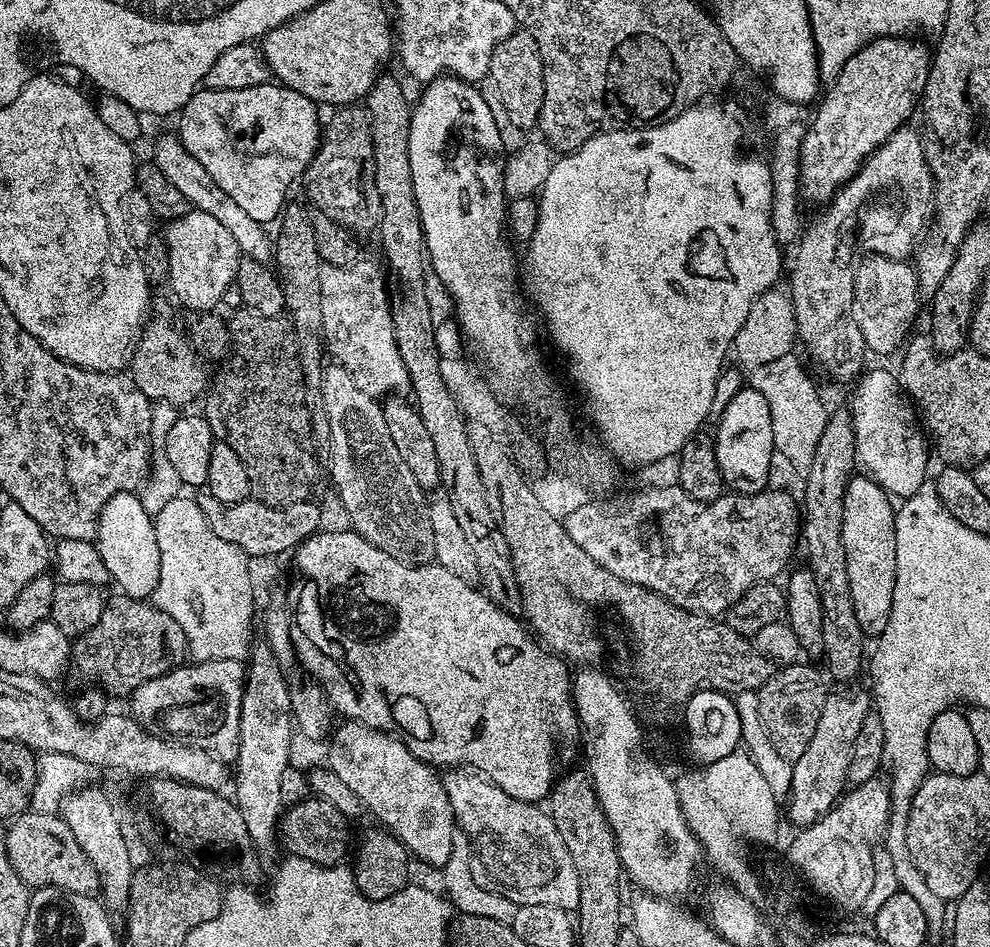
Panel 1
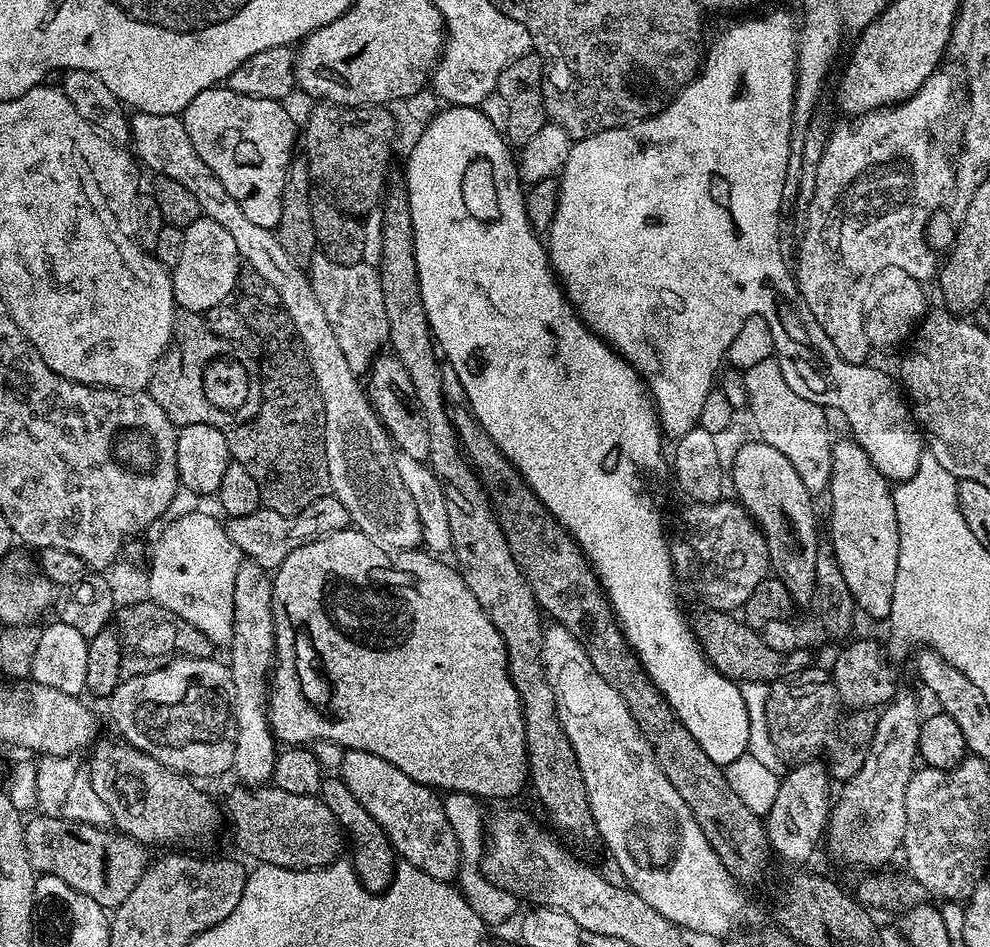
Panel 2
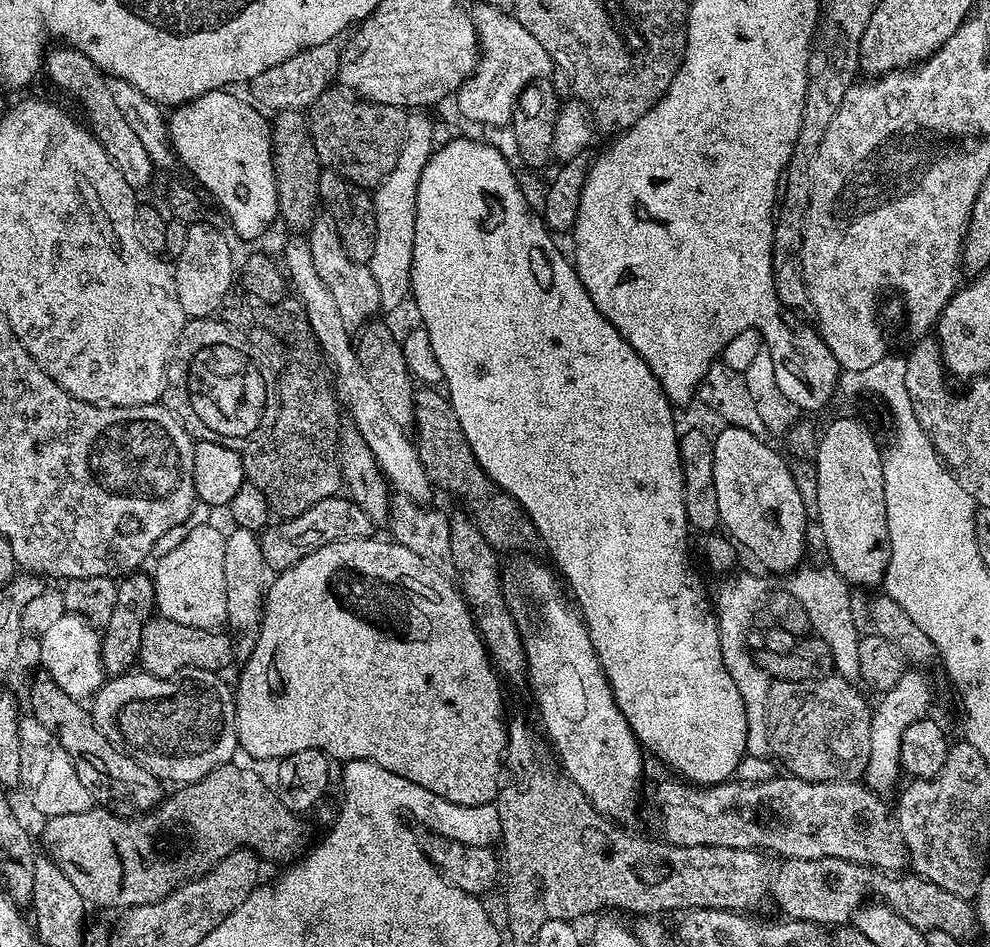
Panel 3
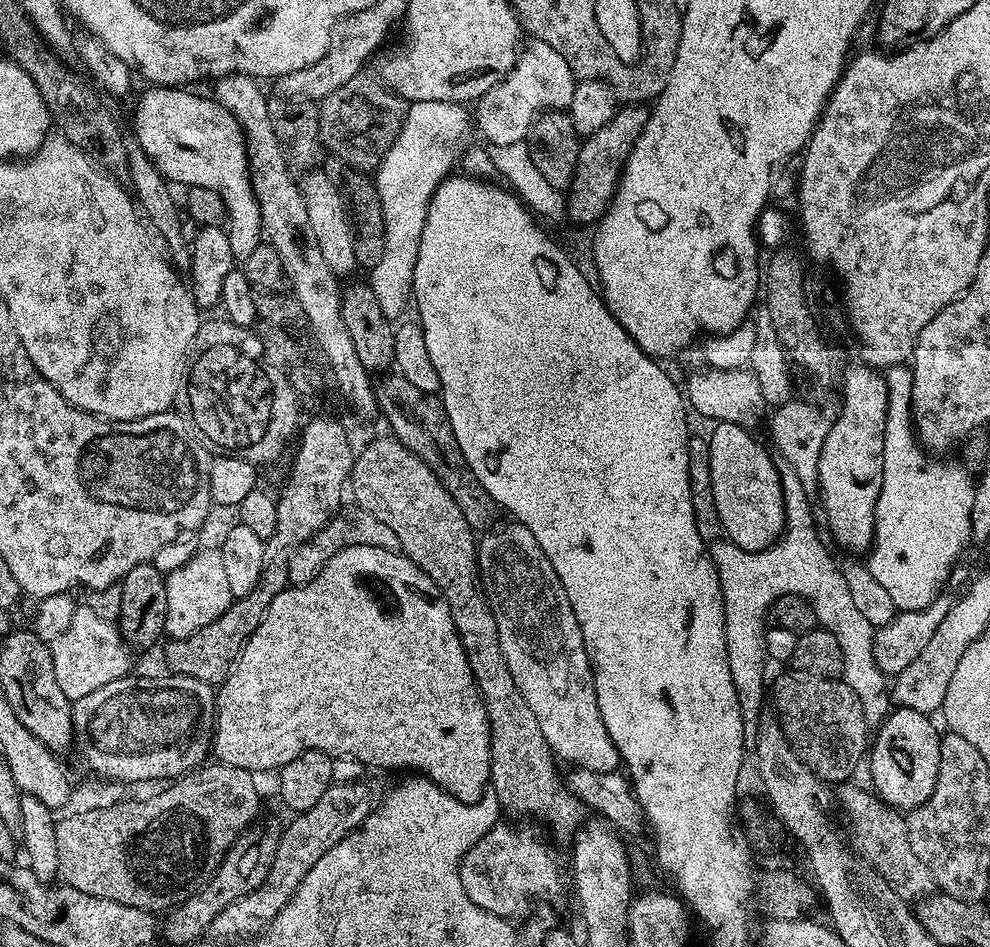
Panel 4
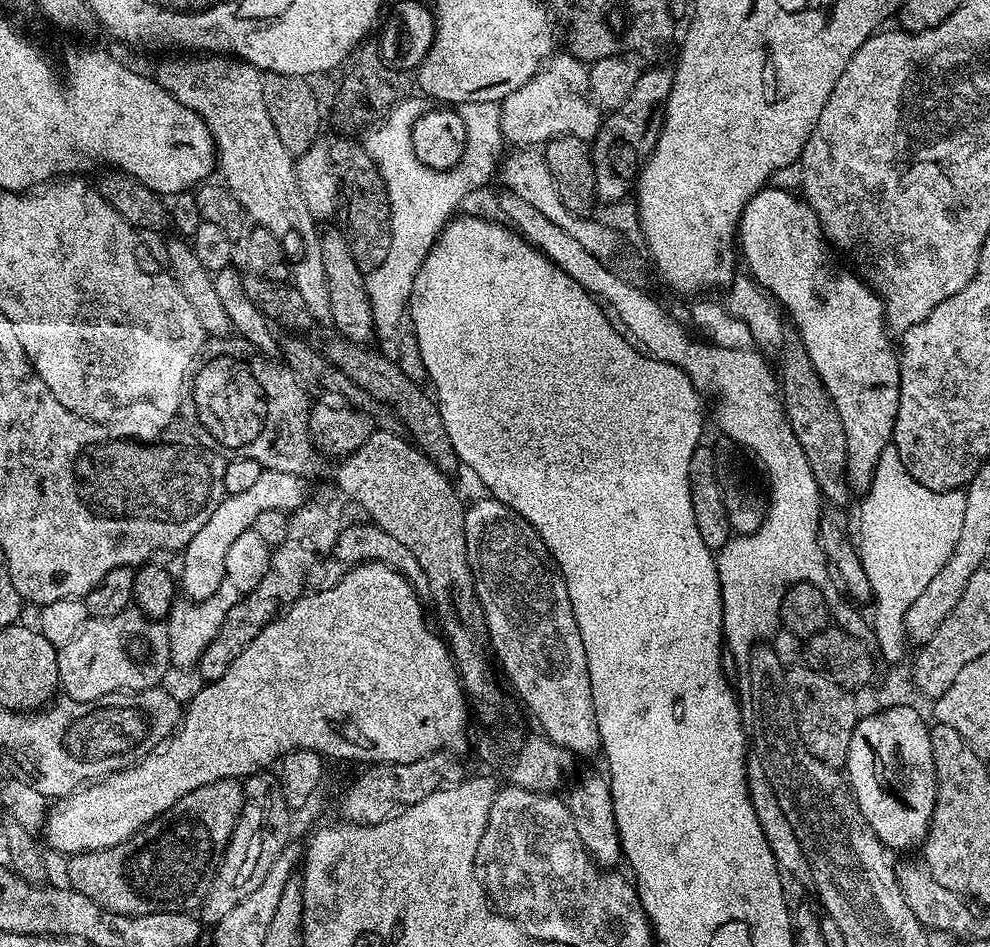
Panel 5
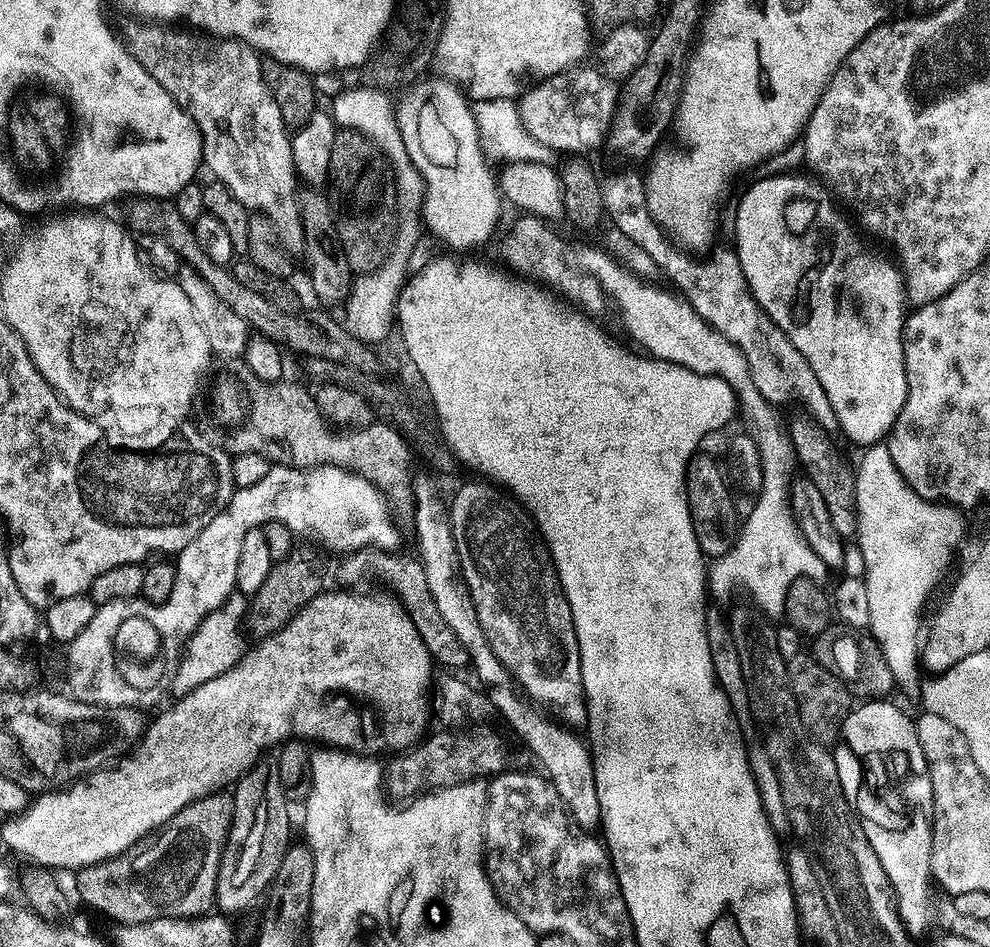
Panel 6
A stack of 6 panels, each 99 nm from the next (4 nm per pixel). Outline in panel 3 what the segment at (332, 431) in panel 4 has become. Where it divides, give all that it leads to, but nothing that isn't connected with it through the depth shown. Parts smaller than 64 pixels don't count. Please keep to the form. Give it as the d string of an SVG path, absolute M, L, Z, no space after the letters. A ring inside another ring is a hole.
M156 614L146 622L142 630L139 667L152 676L173 677L185 668L201 668L211 672L220 672L234 660L234 640L227 631L213 630L198 624L174 622Z

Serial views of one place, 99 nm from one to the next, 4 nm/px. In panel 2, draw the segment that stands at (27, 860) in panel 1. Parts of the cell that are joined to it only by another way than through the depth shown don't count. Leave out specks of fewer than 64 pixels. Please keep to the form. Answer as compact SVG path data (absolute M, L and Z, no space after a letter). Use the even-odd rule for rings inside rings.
M39 814L33 816L33 820L29 819L24 825L26 858L33 872L62 878L66 886L78 890L78 894L86 894L86 898L94 898L94 902L105 910L115 910L119 904L126 902L126 894L134 890L146 867L145 849L137 841L123 832L95 828L92 824L76 824L73 820L59 820Z

